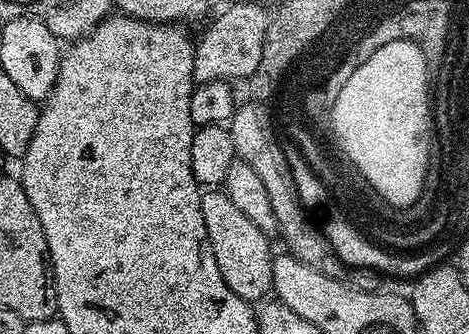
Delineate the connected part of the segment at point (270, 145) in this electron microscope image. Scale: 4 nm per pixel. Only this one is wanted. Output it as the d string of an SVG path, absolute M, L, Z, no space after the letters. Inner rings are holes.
M247 100L247 103L236 105L235 114L230 120L229 129L233 136L235 157L245 160L257 171L261 185L269 196L269 208L273 208L273 216L277 216L279 225L278 237L283 238L286 253L300 258L317 272L329 276L333 280L342 282L361 292L374 294L403 294L404 283L398 278L379 274L376 270L361 268L360 266L347 266L335 255L333 244L324 236L322 229L314 222L303 201L297 196L297 184L293 180L293 172L289 160L285 160L283 142L275 135L277 122L273 114L266 110L264 103L259 100Z

